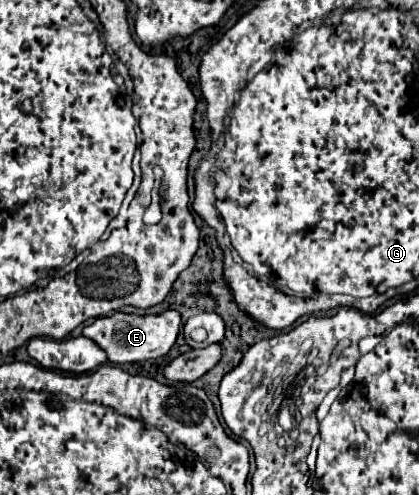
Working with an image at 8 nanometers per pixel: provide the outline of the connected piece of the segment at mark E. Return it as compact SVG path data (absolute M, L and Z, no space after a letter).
M167 309L159 315L135 315L117 311L109 317L99 317L83 327L83 335L99 343L101 349L109 355L109 361L113 363L135 363L161 357L173 347L179 331L181 331L181 315L175 309Z

